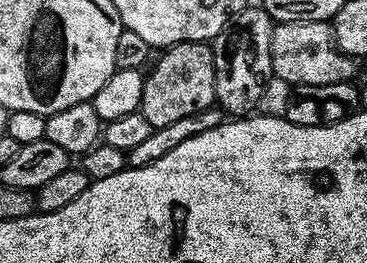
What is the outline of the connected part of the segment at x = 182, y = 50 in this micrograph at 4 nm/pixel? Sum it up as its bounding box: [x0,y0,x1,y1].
[139,43,216,129]

